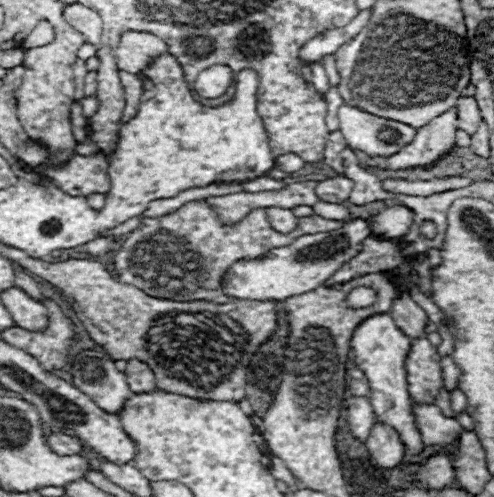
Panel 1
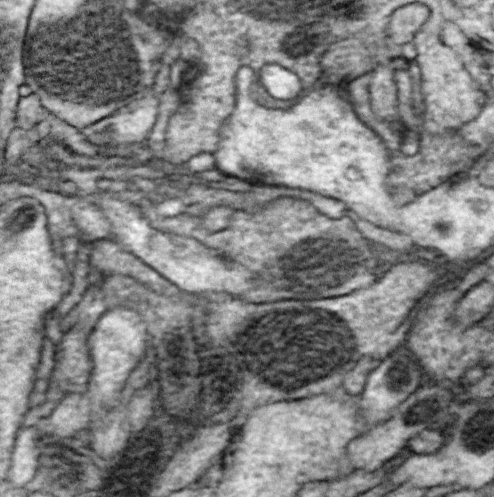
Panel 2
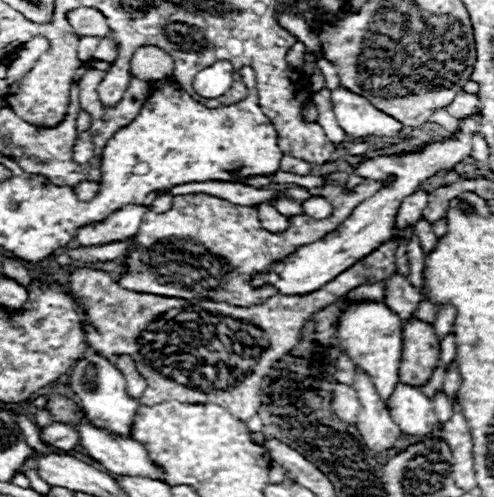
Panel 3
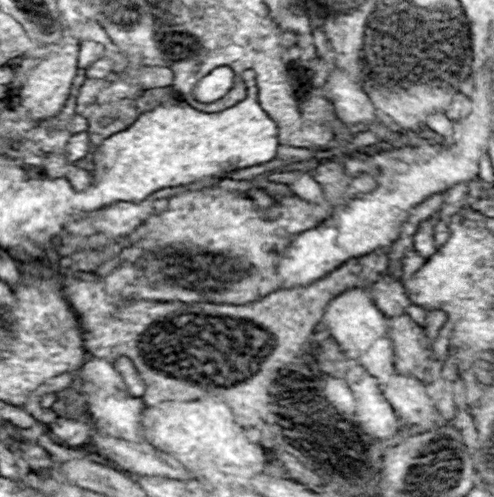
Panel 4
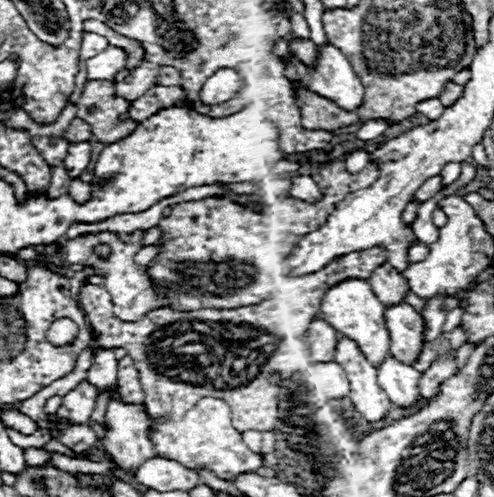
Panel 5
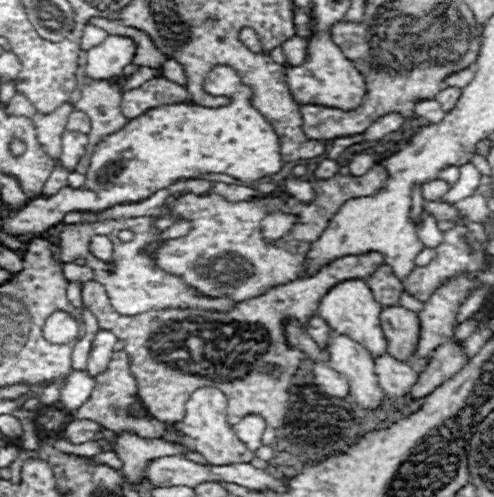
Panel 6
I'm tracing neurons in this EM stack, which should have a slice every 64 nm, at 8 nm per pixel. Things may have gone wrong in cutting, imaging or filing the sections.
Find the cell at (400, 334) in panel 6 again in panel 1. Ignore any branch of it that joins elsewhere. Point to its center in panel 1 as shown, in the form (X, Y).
(424, 362)

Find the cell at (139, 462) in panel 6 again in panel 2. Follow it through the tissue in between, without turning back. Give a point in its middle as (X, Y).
(385, 387)

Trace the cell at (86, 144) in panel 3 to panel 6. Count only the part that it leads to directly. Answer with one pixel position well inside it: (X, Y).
(74, 145)

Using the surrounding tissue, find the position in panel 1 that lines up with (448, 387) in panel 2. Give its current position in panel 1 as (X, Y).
(45, 387)

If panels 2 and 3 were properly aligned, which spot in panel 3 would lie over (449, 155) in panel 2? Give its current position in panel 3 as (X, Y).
(46, 155)

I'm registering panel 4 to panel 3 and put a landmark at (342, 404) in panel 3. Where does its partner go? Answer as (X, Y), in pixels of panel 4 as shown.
(344, 404)

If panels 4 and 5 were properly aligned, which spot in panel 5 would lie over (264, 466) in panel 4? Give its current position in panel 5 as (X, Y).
(264, 471)

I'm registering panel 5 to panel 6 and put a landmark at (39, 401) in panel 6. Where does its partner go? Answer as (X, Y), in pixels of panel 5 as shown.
(41, 407)

